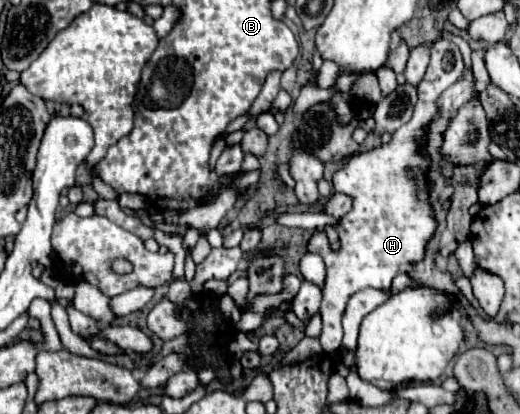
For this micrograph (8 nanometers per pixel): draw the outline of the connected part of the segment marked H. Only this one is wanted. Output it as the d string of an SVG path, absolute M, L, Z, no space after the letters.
M444 37L436 39L432 45L428 71L418 87L420 99L414 109L414 117L394 133L388 145L380 145L362 155L352 155L346 161L346 167L334 173L334 191L346 193L354 199L352 211L344 215L338 225L342 247L340 251L332 251L326 233L314 233L308 245L308 249L312 253L318 253L326 263L326 279L322 291L324 299L320 307L320 345L326 353L338 351L342 345L340 317L350 295L364 287L388 289L390 281L400 273L400 269L424 257L424 249L436 229L436 221L428 205L428 163L418 153L418 149L420 141L424 139L424 127L434 119L438 111L436 99L442 95L444 89L458 81L460 73L462 55L458 47Z

